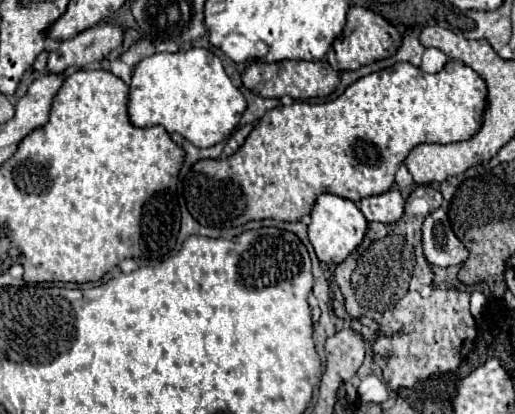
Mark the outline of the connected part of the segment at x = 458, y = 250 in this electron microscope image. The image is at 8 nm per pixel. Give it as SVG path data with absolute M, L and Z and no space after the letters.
M444 209L432 211L422 223L422 243L428 263L438 267L460 265L468 257L468 249L454 235Z

